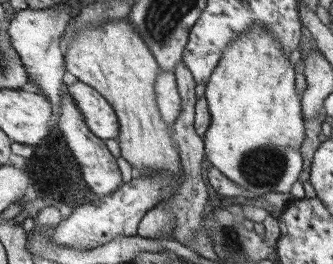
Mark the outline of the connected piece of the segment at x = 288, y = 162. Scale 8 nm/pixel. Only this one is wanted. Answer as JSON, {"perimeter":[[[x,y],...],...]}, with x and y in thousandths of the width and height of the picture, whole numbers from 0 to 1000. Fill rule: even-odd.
{"perimeter":[[[763,87],[748,117],[700,152],[640,265],[613,364],[634,439],[631,477],[610,519],[613,583],[628,617],[712,705],[769,739],[862,731],[904,655],[904,549],[916,534],[916,481],[904,367],[886,345],[886,269],[826,125],[802,95]]]}

